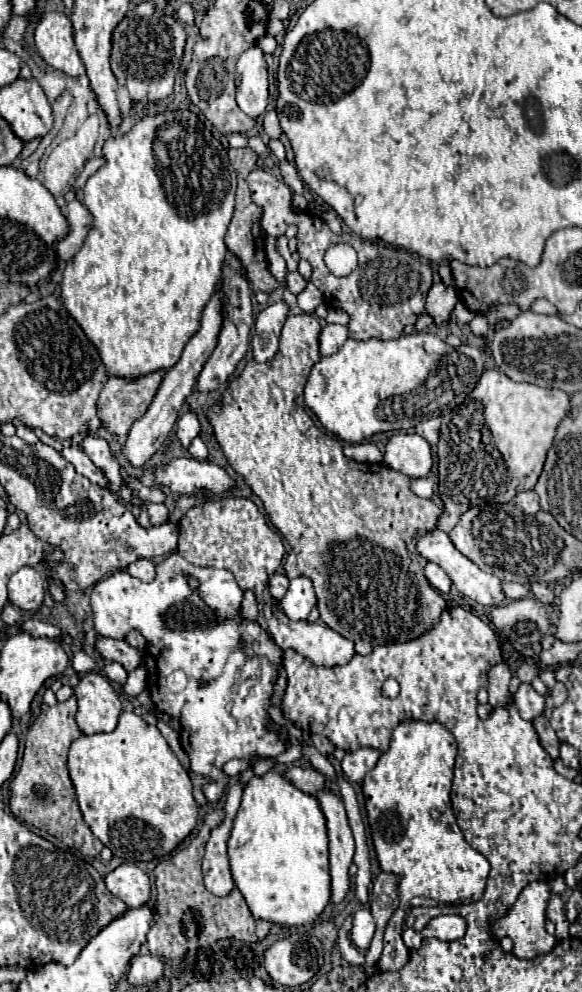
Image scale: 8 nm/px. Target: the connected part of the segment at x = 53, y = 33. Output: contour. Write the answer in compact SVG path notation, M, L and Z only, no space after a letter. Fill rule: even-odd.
M42 14L36 26L36 50L54 70L60 70L72 78L84 74L84 64L74 48L74 30L66 14Z

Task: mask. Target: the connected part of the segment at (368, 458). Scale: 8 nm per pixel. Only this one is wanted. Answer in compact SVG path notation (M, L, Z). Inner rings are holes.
M362 442L362 444L346 444L344 454L356 462L382 462L382 452L376 444Z

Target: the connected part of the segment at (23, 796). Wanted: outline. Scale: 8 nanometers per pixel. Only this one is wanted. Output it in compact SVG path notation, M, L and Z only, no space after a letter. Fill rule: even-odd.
M74 696L68 698L66 702L58 702L56 706L42 704L40 716L34 720L26 736L26 748L24 748L20 770L10 782L10 810L18 820L56 836L70 848L76 850L84 848L84 856L96 858L104 846L90 832L90 828L82 818L74 784L70 780L68 766L66 766L68 748L82 734L80 728L76 726L74 714L76 714Z

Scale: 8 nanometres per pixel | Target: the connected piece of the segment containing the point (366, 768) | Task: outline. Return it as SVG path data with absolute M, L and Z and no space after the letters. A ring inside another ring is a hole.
M360 748L358 752L346 752L342 760L342 772L350 782L362 782L366 772L370 772L380 758L380 752L374 748Z

